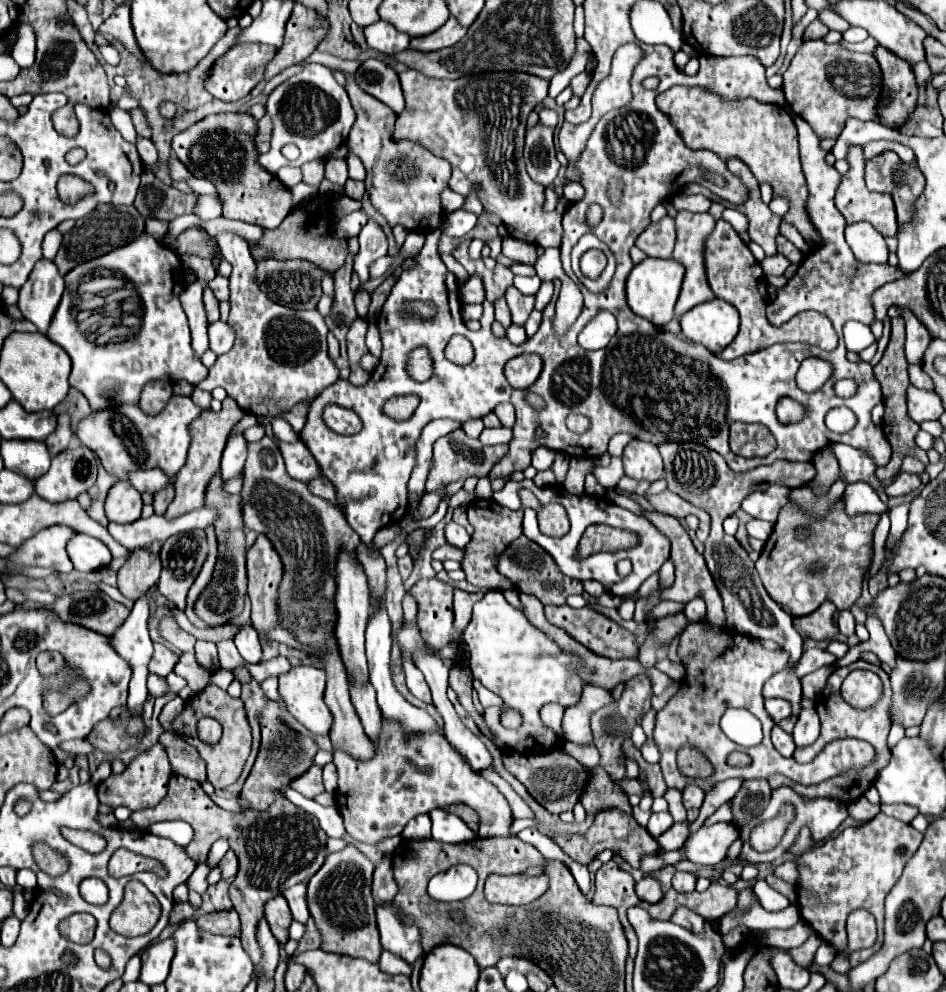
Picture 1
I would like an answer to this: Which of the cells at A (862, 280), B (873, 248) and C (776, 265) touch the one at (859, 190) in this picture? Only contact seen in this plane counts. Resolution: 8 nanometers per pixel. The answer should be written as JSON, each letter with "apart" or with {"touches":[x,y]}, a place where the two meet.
{"A":{"touches":[835,203]},"B":{"touches":[870,223]},"C":"apart"}

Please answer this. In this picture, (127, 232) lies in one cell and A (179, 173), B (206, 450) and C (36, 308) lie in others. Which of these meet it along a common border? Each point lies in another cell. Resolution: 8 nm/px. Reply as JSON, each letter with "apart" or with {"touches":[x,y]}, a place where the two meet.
{"A":"apart","B":"apart","C":{"touches":[57,268]}}

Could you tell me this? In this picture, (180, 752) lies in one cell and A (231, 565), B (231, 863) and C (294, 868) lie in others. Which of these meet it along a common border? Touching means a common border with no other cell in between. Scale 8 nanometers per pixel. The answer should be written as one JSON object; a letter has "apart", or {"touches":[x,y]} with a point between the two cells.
{"A":"apart","B":"apart","C":{"touches":[188,777]}}

